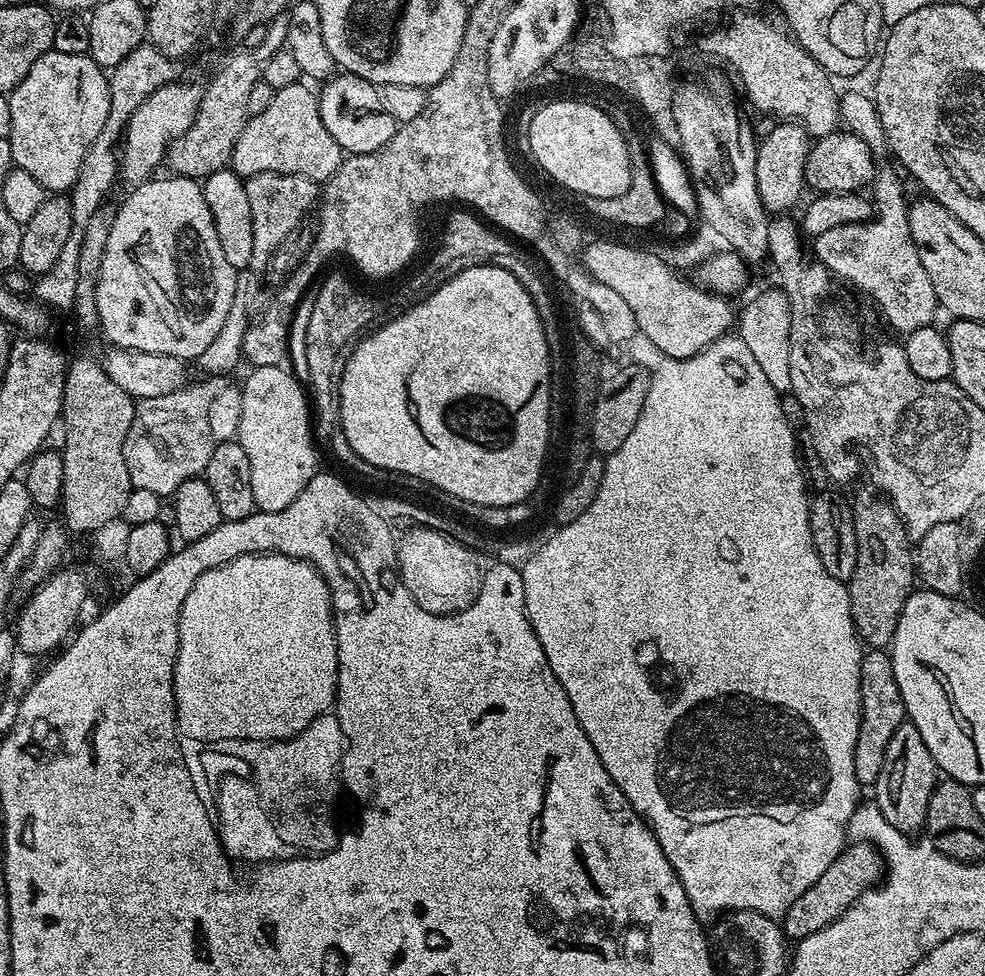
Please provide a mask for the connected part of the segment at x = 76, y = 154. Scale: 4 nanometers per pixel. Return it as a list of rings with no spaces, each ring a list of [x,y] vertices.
[[[55,50],[42,54],[38,62],[30,69],[30,74],[22,78],[22,82],[8,96],[10,102],[10,150],[14,150],[16,167],[26,170],[38,178],[45,193],[64,194],[71,189],[78,178],[78,166],[82,166],[82,158],[86,158],[86,150],[98,138],[98,133],[106,123],[106,114],[110,114],[109,77],[105,69],[95,64],[91,55],[62,54]]]

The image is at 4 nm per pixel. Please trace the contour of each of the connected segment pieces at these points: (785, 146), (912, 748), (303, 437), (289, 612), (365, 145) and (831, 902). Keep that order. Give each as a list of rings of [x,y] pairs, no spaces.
[[[776,122],[768,132],[765,140],[761,139],[756,146],[756,165],[754,178],[758,186],[760,205],[769,214],[788,214],[800,200],[800,191],[805,191],[804,167],[810,154],[813,141],[808,131],[795,122]]]
[[[905,722],[894,730],[894,738],[890,738],[890,746],[886,746],[886,758],[882,761],[882,774],[878,774],[874,785],[874,802],[882,810],[886,822],[898,830],[909,834],[925,827],[928,819],[930,798],[938,783],[938,769],[930,750],[926,750],[926,742],[922,742],[922,734],[918,734],[918,726]]]
[[[279,364],[252,368],[240,388],[242,422],[238,422],[238,439],[246,458],[250,458],[250,486],[254,486],[254,502],[261,512],[286,510],[318,471],[310,400],[305,385],[286,369]]]
[[[256,552],[255,554],[246,554],[226,562],[222,566],[214,566],[214,570],[204,572],[194,582],[190,594],[186,594],[186,602],[182,602],[182,610],[178,618],[178,654],[177,665],[174,669],[174,679],[176,681],[175,689],[179,697],[179,723],[183,724],[186,732],[192,736],[201,737],[202,742],[214,742],[216,737],[221,737],[227,742],[230,738],[242,738],[248,741],[252,736],[288,736],[288,732],[296,732],[296,728],[304,728],[304,724],[312,722],[312,716],[325,714],[336,703],[336,683],[338,682],[338,650],[336,649],[336,621],[332,615],[332,595],[326,586],[326,582],[320,577],[319,570],[313,564],[307,564],[305,560],[295,560],[292,556],[284,556],[281,552]]]
[[[336,74],[323,81],[321,88],[324,89],[319,89],[318,99],[322,126],[330,130],[330,138],[334,138],[334,142],[338,142],[338,146],[345,153],[353,156],[370,154],[390,142],[398,125],[394,118],[390,118],[390,114],[386,114],[386,106],[382,106],[377,85],[371,84],[366,78]]]
[[[864,840],[849,843],[838,858],[830,862],[826,874],[822,874],[822,878],[818,878],[818,882],[814,882],[814,886],[810,886],[810,890],[806,890],[806,894],[802,894],[802,898],[798,898],[790,910],[786,910],[782,917],[784,935],[789,941],[799,942],[810,934],[818,934],[818,930],[834,923],[862,893],[877,887],[885,871],[884,857],[873,844],[867,844]]]

